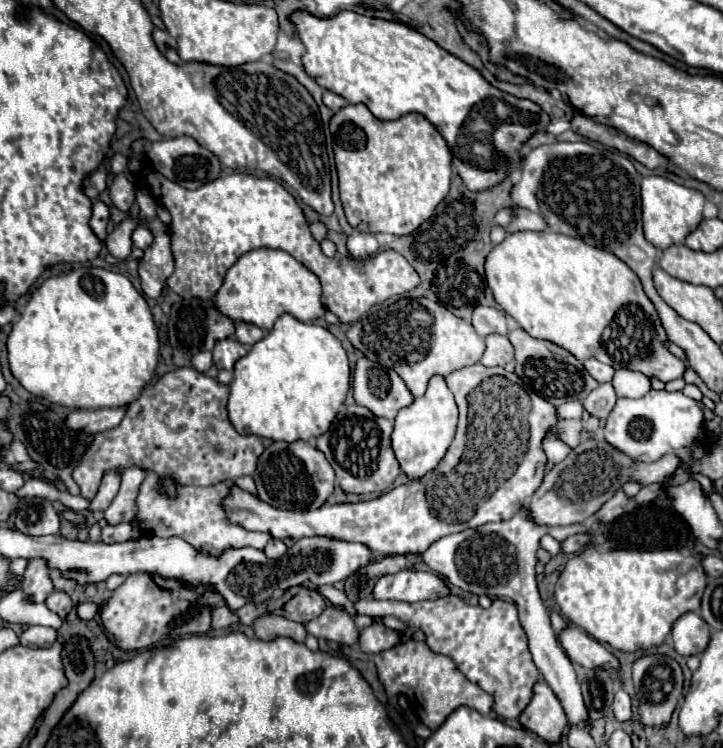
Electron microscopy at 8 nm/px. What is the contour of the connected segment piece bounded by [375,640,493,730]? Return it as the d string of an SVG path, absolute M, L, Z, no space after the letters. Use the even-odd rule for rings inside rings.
M405 640L399 646L377 654L375 664L377 664L377 676L385 686L387 696L395 696L397 692L405 694L429 730L437 730L443 724L443 720L459 706L469 706L481 714L491 712L493 698L477 684L471 684L457 670L451 658L435 654L425 642Z

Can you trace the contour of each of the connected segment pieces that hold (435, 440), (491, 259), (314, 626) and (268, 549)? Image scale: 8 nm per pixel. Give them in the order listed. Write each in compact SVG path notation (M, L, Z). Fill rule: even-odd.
M433 376L429 380L427 392L421 398L415 398L411 406L401 408L395 418L395 430L391 436L393 452L401 464L401 470L409 478L421 478L433 470L445 456L457 428L457 404L451 390L445 384L443 376Z
M513 232L487 254L485 278L497 304L513 316L527 334L559 344L581 362L597 358L611 364L615 370L639 370L645 376L657 376L661 382L669 382L685 374L685 362L665 348L667 334L659 322L653 302L645 296L637 274L607 250L555 232Z
M335 606L325 608L323 614L315 620L309 620L305 628L315 638L333 640L347 646L357 646L357 640L359 640L359 628L355 626L353 618L345 610Z
M271 538L269 542L267 542L267 546L265 546L265 550L263 550L269 558L273 558L273 560L277 560L277 558L281 558L285 552L287 552L287 546L285 546L285 542L283 540L277 540L277 538Z

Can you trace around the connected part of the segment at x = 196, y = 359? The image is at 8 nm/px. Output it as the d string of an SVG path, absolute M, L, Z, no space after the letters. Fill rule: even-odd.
M199 352L195 356L189 358L191 360L191 368L195 368L197 372L207 372L211 368L211 352Z

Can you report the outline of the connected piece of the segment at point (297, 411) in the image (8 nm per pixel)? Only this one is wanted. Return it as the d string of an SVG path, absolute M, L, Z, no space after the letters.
M281 314L273 328L259 340L247 356L235 362L235 378L229 384L229 420L239 434L255 434L269 440L309 440L317 438L331 426L337 410L345 402L347 390L351 386L351 370L347 354L341 342L323 326L301 322L291 314Z

